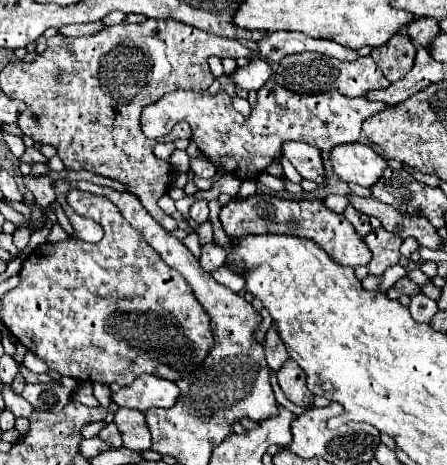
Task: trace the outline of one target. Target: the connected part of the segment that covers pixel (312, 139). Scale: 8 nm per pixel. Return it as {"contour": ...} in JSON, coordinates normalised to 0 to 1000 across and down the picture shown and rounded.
{"contour":[[[609,170],[577,196],[577,222],[564,234],[559,252],[541,252],[523,230],[515,204],[501,196],[488,196],[483,204],[470,204],[465,196],[385,196],[358,217],[331,226],[331,234],[318,239],[318,282],[336,299],[358,299],[380,286],[380,277],[398,260],[416,260],[430,273],[430,303],[443,312],[452,333],[470,342],[488,363],[501,372],[519,372],[537,385],[573,385],[604,346],[617,346],[617,338],[631,333],[626,316],[635,303],[680,303],[689,312],[707,312],[716,325],[738,325],[752,312],[765,308],[792,308],[805,295],[805,269],[837,247],[841,239],[864,234],[859,222],[846,217],[823,217],[819,209],[770,209],[756,196],[734,196],[716,204],[667,204],[653,200],[626,183],[617,183]]]}

